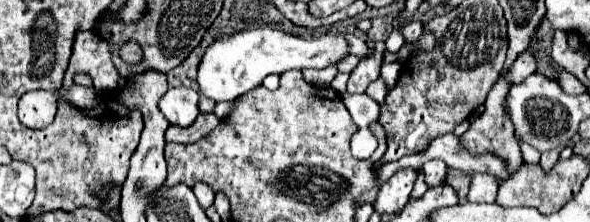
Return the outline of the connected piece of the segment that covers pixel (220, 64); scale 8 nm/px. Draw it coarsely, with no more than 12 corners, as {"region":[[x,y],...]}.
{"region":[[262,27],[218,37],[200,93],[234,101],[270,73],[324,69],[348,55],[334,33]]}

